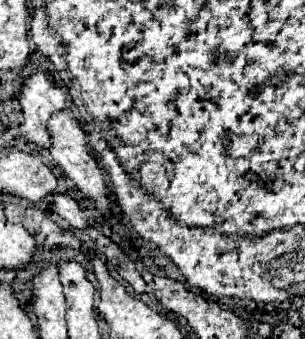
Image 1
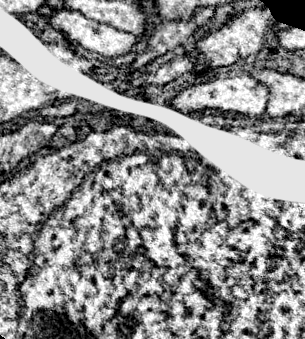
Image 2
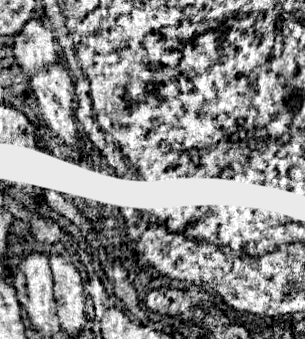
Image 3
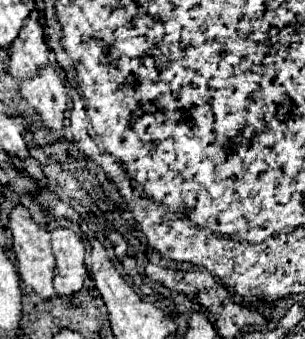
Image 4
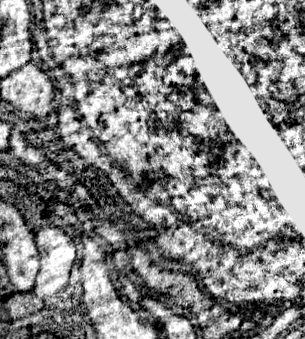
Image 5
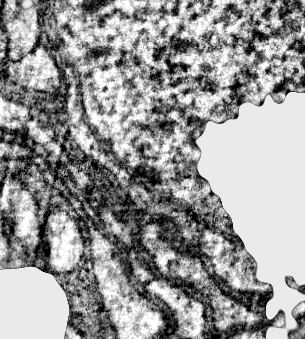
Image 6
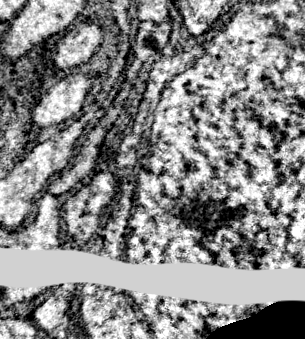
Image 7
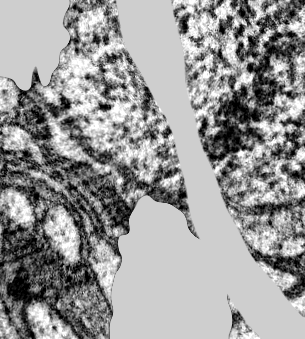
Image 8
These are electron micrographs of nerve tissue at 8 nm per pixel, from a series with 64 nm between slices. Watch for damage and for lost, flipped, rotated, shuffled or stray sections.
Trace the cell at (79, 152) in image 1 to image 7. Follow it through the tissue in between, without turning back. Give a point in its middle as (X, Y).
(199, 9)

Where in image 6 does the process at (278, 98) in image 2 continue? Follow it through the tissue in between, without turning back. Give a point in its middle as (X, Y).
(20, 18)

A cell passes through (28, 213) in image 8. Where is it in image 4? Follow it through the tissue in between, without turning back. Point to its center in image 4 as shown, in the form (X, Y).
(33, 248)

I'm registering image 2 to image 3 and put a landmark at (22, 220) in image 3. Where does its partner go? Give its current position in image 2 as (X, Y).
(191, 28)

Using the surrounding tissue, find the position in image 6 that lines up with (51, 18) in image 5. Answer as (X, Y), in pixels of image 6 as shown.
(63, 10)

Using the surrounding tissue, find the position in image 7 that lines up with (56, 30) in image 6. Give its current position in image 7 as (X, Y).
(241, 14)

